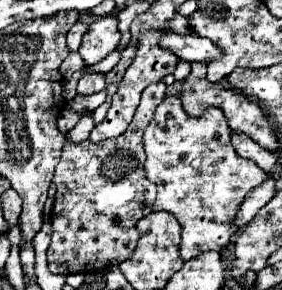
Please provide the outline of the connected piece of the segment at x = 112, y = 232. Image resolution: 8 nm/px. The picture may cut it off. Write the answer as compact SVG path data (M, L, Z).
M150 84L128 130L106 142L64 142L62 160L54 172L56 200L52 208L52 242L48 248L48 270L52 274L76 274L106 270L130 258L138 232L136 222L152 212L156 186L144 174L144 128L152 122L156 106L166 96L166 84Z

